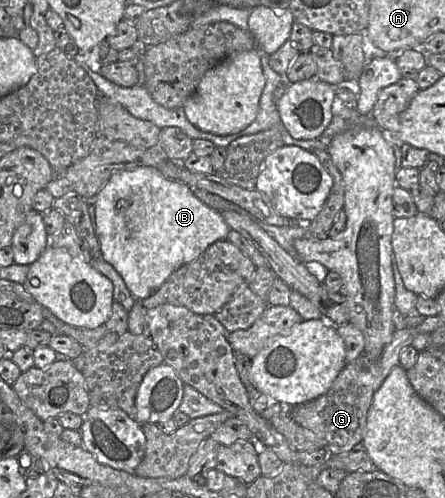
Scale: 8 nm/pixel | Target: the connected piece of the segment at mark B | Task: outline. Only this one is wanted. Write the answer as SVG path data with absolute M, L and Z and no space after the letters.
M154 167L114 173L95 197L94 229L102 257L117 270L138 300L152 295L175 270L196 259L209 245L226 240L231 230L221 213L202 202L190 186L165 177Z

